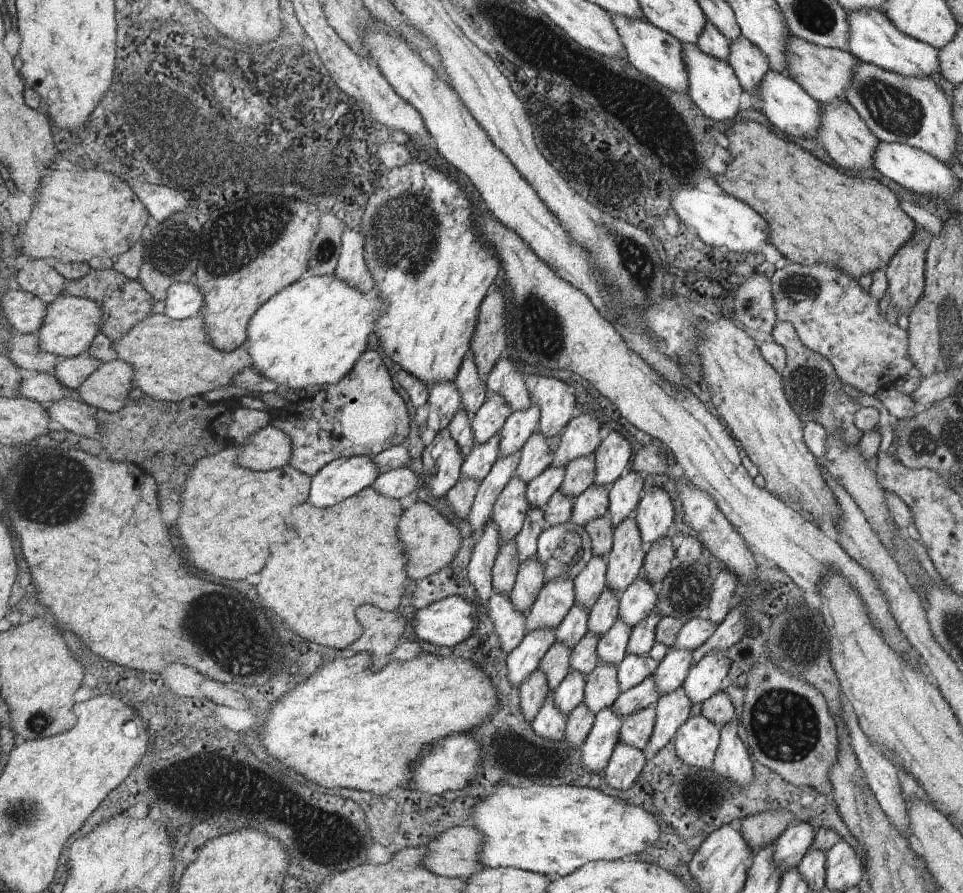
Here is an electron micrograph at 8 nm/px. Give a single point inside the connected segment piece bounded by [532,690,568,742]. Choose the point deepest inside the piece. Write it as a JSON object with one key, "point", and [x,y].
{"point":[550,723]}

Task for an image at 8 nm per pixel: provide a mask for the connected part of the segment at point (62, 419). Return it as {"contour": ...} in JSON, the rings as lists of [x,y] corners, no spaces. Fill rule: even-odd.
{"contour":[[[62,398],[46,405],[54,427],[63,431],[74,432],[78,436],[97,438],[100,424],[96,419],[96,411],[92,405],[80,399]]]}

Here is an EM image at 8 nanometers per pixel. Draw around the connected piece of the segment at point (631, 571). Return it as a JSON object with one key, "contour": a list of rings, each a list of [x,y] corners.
{"contour":[[[633,515],[613,529],[612,550],[606,554],[607,586],[621,594],[638,579],[644,560],[644,550],[640,544],[640,528]]]}

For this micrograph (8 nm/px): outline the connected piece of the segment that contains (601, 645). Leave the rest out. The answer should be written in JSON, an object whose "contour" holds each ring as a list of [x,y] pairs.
{"contour":[[[618,618],[614,626],[601,636],[597,646],[598,662],[608,662],[618,666],[624,656],[626,656],[626,647],[633,627],[628,626],[624,620]]]}

